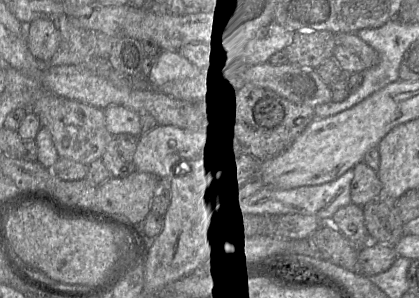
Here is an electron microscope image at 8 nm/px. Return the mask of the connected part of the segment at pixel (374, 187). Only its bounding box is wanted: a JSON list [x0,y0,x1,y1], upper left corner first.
[351,161,383,206]

